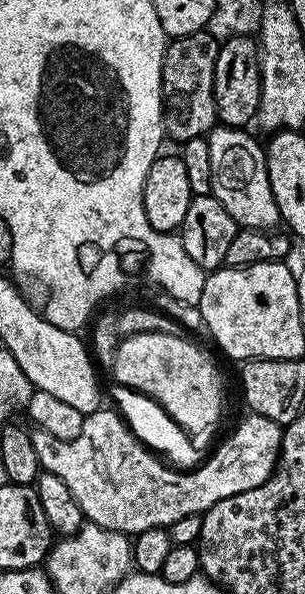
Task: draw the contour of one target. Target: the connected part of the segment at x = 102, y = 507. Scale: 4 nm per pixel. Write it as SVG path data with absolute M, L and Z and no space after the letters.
M99 409L85 416L82 430L75 439L55 439L49 431L41 429L30 431L30 440L36 449L36 457L40 457L42 471L56 473L56 477L60 477L60 481L68 485L83 516L89 522L91 519L95 523L93 526L98 529L121 531L127 537L144 533L144 529L168 529L173 523L180 521L180 517L202 515L209 507L216 505L216 501L224 501L224 497L232 497L236 493L244 493L248 489L264 485L264 481L270 479L278 465L283 428L271 419L265 419L263 415L247 414L247 419L207 457L206 463L204 459L193 469L175 469L135 439L117 410L109 410Z

